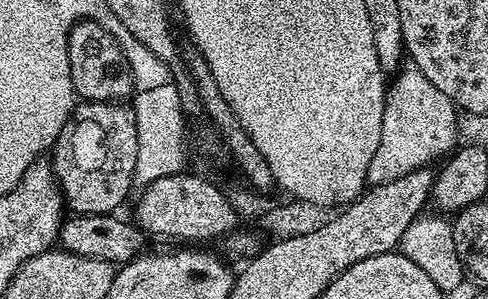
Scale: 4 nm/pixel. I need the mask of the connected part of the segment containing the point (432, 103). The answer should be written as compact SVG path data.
M413 66L403 67L393 80L386 91L380 143L369 166L368 182L371 185L395 181L404 174L427 167L435 163L434 160L449 155L456 146L458 110L448 96L441 93L424 77L422 71Z

